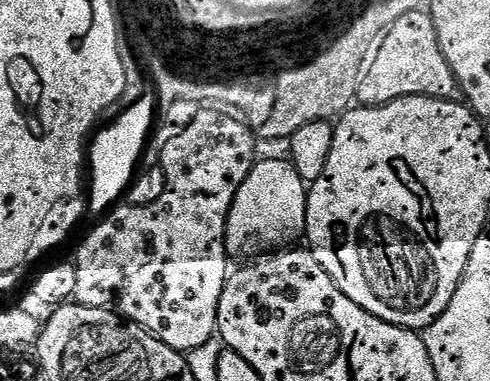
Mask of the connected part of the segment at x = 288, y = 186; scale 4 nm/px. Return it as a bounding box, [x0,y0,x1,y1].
[224,159,308,258]

